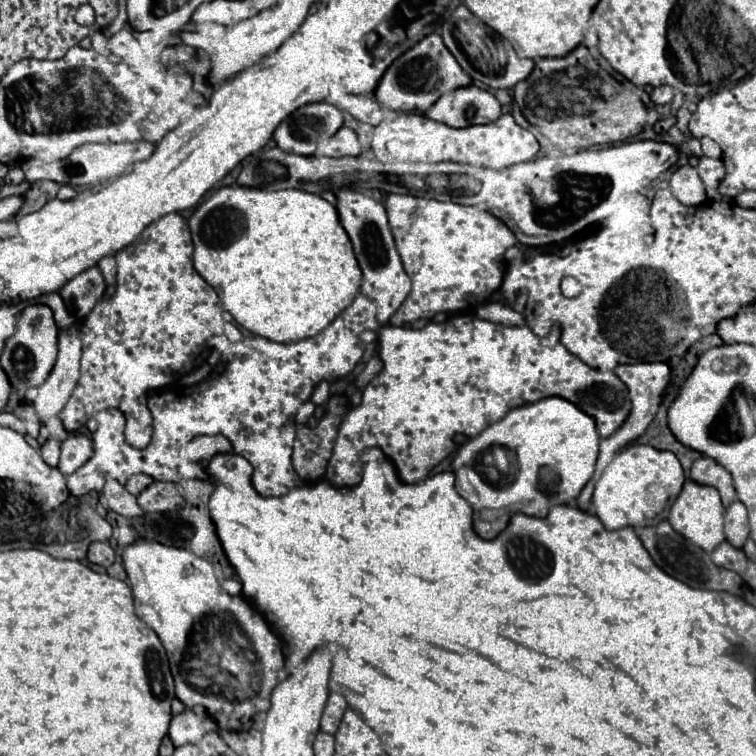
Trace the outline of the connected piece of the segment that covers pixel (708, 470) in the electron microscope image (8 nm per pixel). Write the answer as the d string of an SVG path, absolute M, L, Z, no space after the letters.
M700 458L694 462L694 466L690 470L690 480L700 486L716 488L720 492L724 508L728 508L728 504L732 504L736 500L736 492L734 492L730 474L710 458Z

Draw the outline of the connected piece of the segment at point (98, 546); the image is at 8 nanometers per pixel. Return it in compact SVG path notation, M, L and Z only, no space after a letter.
M96 542L96 544L90 546L88 560L90 560L90 564L108 568L108 566L112 566L114 560L116 560L116 550L114 550L108 542Z

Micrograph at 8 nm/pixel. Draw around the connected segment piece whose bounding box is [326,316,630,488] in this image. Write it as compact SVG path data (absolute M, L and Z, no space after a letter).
M458 316L442 324L430 322L420 330L384 326L378 334L380 334L378 358L382 360L382 372L364 388L362 404L342 416L340 424L342 428L338 430L338 438L334 442L334 456L326 472L326 480L334 488L354 488L362 480L364 464L360 454L368 448L380 448L386 456L390 456L392 464L396 464L396 474L400 476L400 482L418 484L426 480L432 474L432 470L440 466L442 460L452 456L454 434L466 434L468 438L476 436L488 424L508 414L512 404L518 406L548 396L566 398L568 402L574 402L584 414L596 420L600 438L610 436L630 412L628 394L620 392L624 390L624 384L614 376L614 372L594 370L582 360L574 358L558 342L558 330L552 330L548 336L540 338L528 326L504 326L480 320L476 316L474 318Z

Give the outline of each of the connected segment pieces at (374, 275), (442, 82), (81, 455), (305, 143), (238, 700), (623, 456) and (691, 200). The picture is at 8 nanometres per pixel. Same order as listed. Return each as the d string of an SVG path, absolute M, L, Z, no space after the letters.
M340 188L340 192L336 192L336 210L340 216L340 224L352 242L358 266L362 270L362 286L360 286L362 294L366 294L370 300L378 304L380 320L386 322L404 304L406 292L410 292L412 282L398 258L396 246L388 228L384 204L362 192Z
M430 34L424 40L420 40L414 48L404 52L384 74L380 80L374 96L380 104L396 110L396 112L426 112L436 104L436 100L448 92L454 92L456 88L468 88L472 86L472 78L468 72L462 70L462 66L454 60L454 56L448 52L448 48L442 44L442 38L438 34Z
M70 434L62 444L60 444L60 460L58 460L58 470L62 474L72 474L76 472L86 460L92 450L92 442L82 436L82 434Z
M306 104L288 116L274 132L274 142L284 150L300 156L318 152L320 134L336 134L344 124L342 112L328 104Z
M138 538L124 546L122 558L132 582L136 614L158 634L166 648L176 696L188 708L194 704L206 706L222 730L242 730L256 712L266 712L270 708L270 692L280 682L280 670L286 666L286 654L282 640L270 630L260 612L254 612L242 596L224 592L212 564L188 552L188 548Z
M632 444L614 456L598 480L592 498L592 512L600 518L606 530L618 530L626 526L634 530L656 526L666 518L670 498L680 496L684 484L684 470L672 452L660 452L650 446Z
M684 164L672 172L670 192L686 206L698 206L706 202L706 188L700 180L700 174L694 166Z

